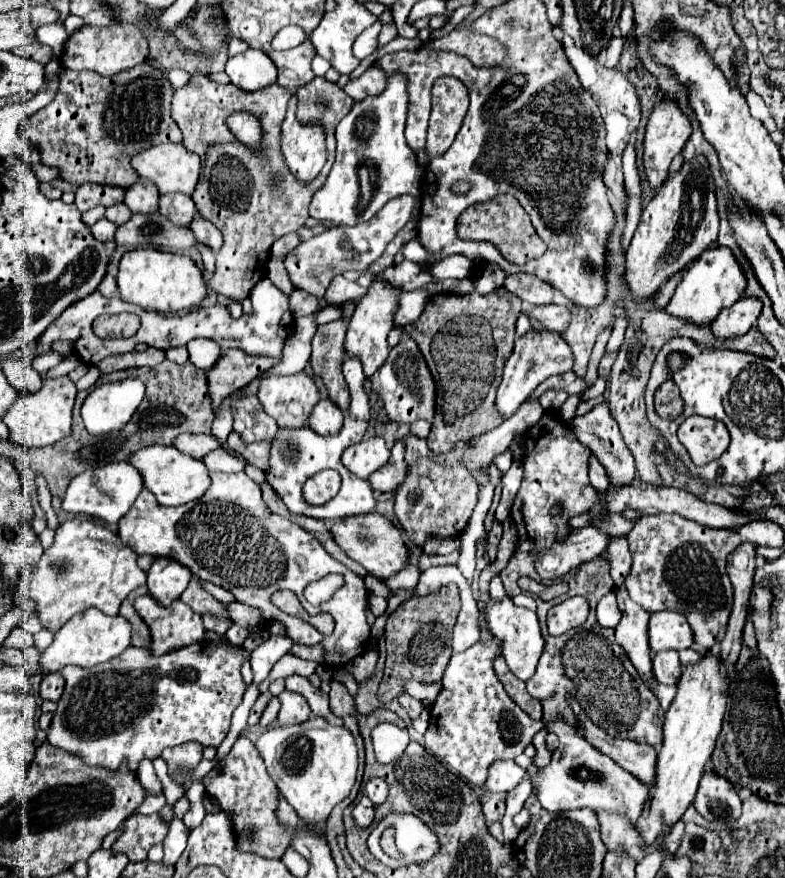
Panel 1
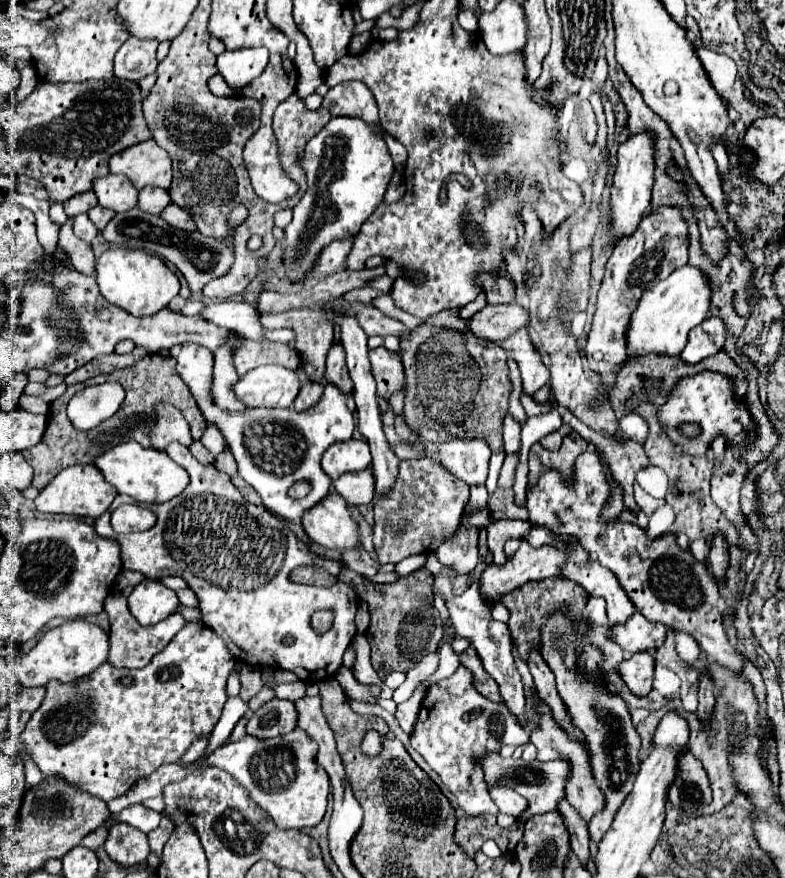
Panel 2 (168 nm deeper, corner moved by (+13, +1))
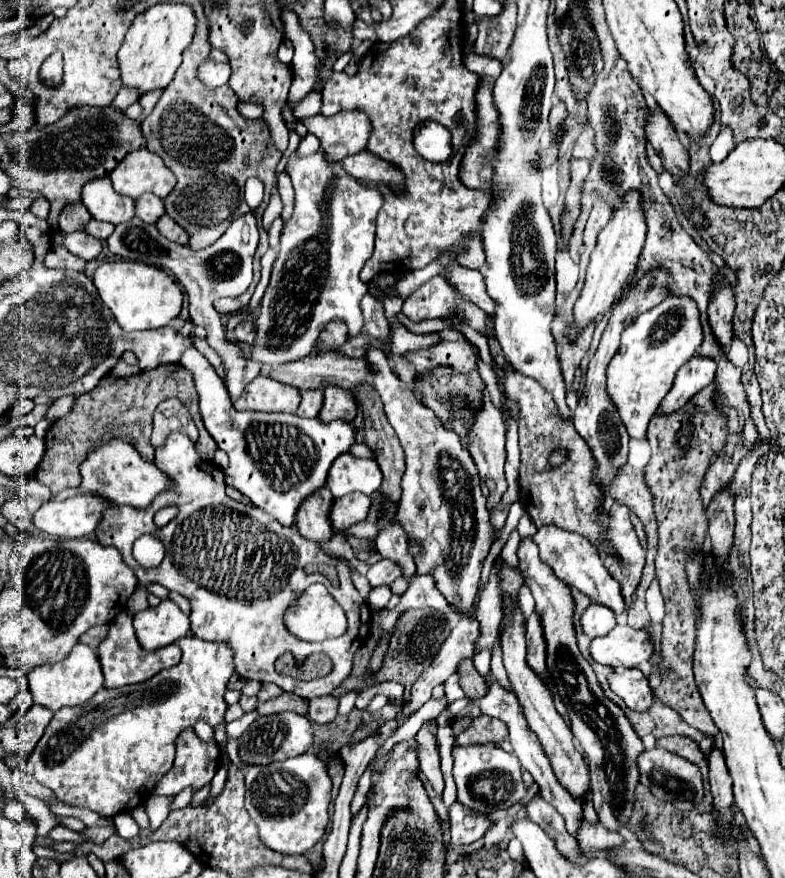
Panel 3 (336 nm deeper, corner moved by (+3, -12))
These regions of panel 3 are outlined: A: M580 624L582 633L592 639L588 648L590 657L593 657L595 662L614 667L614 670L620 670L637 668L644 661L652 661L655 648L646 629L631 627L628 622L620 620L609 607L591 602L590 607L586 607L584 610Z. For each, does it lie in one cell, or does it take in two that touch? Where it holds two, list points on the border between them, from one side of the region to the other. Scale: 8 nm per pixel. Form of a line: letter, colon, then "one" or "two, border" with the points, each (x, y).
A: two, border (620, 620), (605, 634), (595, 636), (592, 639)

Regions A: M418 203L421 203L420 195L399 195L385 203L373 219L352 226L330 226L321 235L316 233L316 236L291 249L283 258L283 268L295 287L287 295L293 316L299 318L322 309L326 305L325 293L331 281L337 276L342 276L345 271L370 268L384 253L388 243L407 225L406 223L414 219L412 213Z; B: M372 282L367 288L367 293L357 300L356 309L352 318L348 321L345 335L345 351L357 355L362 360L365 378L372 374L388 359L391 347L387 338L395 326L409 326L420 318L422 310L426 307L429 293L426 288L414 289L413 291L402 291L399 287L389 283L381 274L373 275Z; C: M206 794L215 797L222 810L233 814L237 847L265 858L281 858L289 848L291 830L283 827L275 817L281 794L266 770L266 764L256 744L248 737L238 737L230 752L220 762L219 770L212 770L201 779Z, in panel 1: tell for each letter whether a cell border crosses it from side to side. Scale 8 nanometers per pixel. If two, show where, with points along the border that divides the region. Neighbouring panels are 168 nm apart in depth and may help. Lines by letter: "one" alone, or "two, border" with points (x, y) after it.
A: two, border (295, 288), (299, 287), (324, 300)
B: two, border (404, 291), (400, 295), (398, 309), (394, 315), (395, 325)
C: one

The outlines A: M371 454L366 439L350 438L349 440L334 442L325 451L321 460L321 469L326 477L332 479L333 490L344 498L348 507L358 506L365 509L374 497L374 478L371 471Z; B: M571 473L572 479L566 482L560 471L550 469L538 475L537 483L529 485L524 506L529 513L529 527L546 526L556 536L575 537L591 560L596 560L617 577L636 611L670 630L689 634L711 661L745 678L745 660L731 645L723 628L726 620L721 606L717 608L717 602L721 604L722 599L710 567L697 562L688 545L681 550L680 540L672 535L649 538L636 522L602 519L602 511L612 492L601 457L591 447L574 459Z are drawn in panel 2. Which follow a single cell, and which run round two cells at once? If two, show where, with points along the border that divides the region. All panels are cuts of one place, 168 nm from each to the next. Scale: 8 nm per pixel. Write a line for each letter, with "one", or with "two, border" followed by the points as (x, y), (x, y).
A: two, border (369, 467), (367, 466), (355, 472), (345, 472), (332, 481)
B: one

